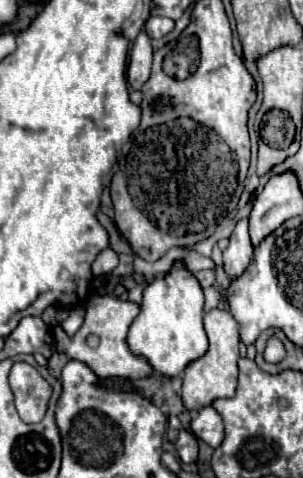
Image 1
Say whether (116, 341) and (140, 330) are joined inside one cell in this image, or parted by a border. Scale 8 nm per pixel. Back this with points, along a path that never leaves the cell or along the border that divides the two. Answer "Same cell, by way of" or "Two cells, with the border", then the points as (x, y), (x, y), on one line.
Two cells, with the border (140, 305), (140, 313), (134, 318), (128, 332), (128, 344), (134, 354), (146, 357), (146, 360), (154, 368), (155, 373)

